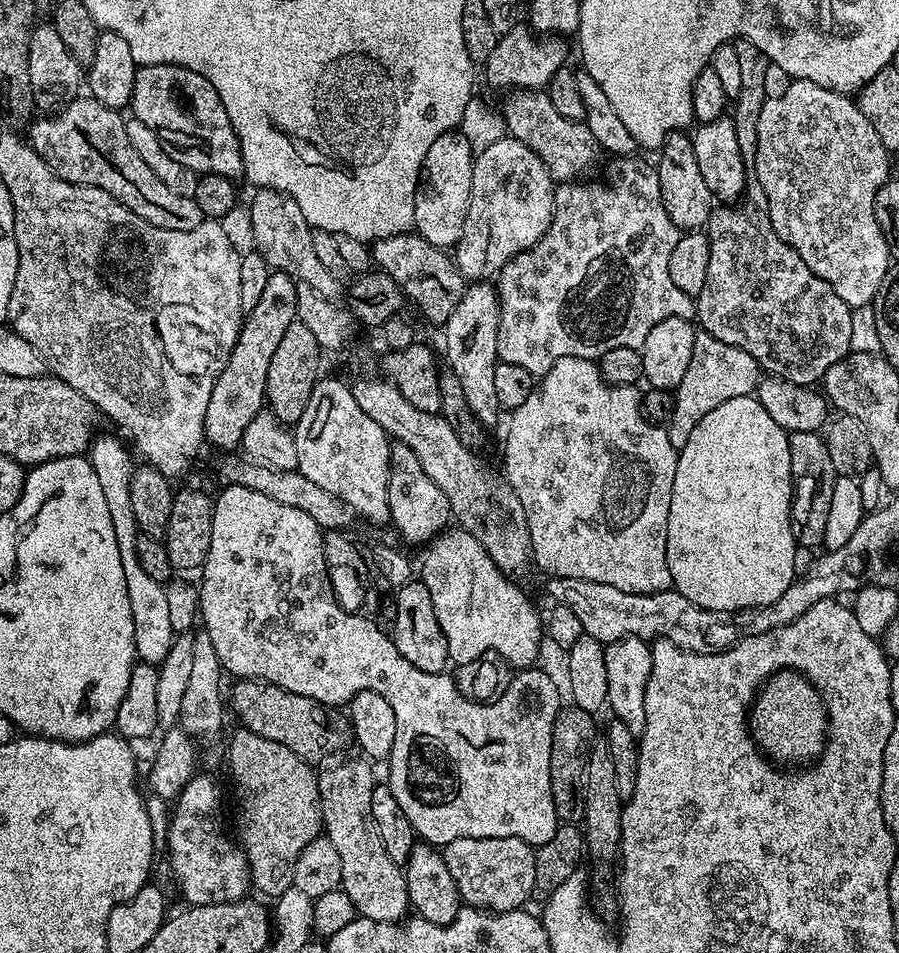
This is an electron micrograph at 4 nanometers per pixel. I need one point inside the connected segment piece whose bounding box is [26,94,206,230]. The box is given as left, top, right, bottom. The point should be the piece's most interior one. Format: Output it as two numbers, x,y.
85,143

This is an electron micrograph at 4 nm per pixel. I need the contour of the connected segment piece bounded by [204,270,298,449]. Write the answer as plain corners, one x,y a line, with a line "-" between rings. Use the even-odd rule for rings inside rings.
272,270
263,287
254,310
250,310
240,326
234,350
218,378
214,382
214,392
210,394
210,406
206,406
204,420
204,438
216,448
241,447
246,426
254,420
266,404
266,374
270,374
270,362
274,350
278,350
278,341
286,329
296,321
297,281
285,272
-
224,388
224,392
223,392

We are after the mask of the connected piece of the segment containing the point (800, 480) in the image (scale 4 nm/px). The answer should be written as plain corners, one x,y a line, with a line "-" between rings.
793,432
788,437
788,445
792,471
792,533
801,549
819,549
824,543
826,521
830,515
830,501
837,477
828,441
820,432

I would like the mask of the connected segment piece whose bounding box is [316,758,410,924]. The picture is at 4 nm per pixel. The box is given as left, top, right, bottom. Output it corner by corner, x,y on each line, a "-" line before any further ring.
359,759
329,763
323,769
325,772
317,775
320,809
324,815
322,828
330,842
334,842
338,858
342,858
342,890
357,913
365,920
395,924
403,921
410,912
404,868
396,864
394,858
386,854
386,846
382,846
370,806
374,787
373,765
367,759

